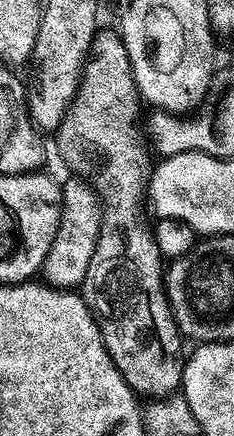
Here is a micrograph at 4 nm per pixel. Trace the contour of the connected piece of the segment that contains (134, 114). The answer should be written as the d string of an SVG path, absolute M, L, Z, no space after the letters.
M113 28L105 29L94 35L90 56L86 58L86 66L82 69L82 82L56 131L58 153L74 168L71 170L75 174L93 179L92 183L105 205L96 251L92 251L92 263L88 263L88 271L80 286L82 297L90 308L90 314L94 316L108 355L112 355L112 363L116 363L120 375L124 375L128 387L139 398L163 399L179 392L184 364L184 338L178 332L178 324L174 321L166 298L164 258L156 247L151 226L145 225L138 214L138 208L144 205L152 172L151 154L145 144L138 145L140 129L134 126L138 121L140 94L121 36Z

